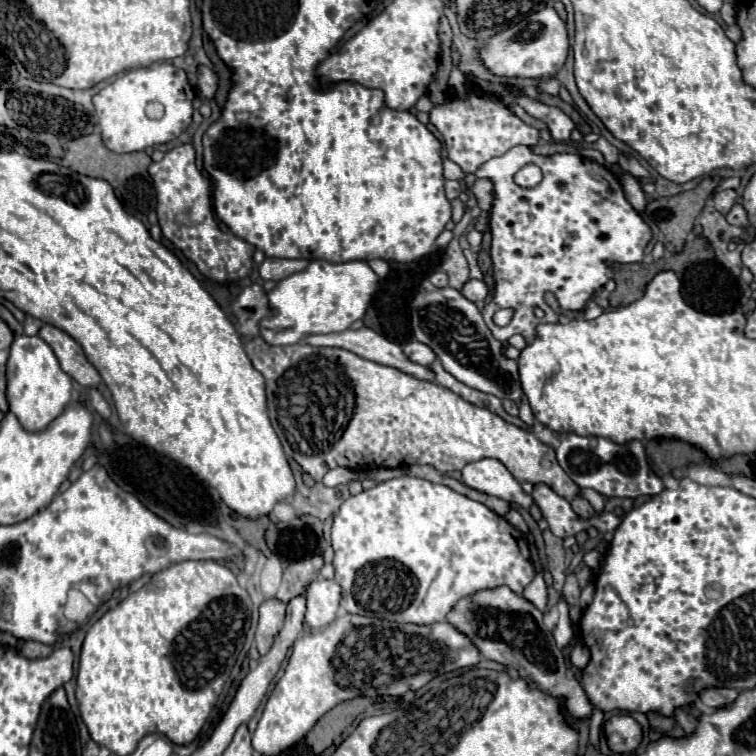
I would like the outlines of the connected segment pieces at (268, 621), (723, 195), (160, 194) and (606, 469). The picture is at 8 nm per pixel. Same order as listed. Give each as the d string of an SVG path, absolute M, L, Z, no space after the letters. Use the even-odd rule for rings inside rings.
M269 599L259 609L259 625L255 631L255 645L259 655L265 655L275 641L275 635L281 631L285 623L285 603L277 599Z
M727 189L727 191L719 191L715 197L713 197L713 203L715 203L715 209L721 213L721 215L727 215L729 209L735 205L737 201L737 193L733 189Z
M191 143L179 145L165 153L159 163L151 163L149 175L157 191L157 217L163 235L189 257L199 271L213 281L235 281L251 273L255 247L235 237L221 233L211 211L211 187L195 167L195 149Z
M569 433L557 449L557 461L579 487L591 487L605 497L635 499L639 495L657 495L663 491L661 479L649 469L645 447L635 439L625 445L617 445L603 437L581 437Z

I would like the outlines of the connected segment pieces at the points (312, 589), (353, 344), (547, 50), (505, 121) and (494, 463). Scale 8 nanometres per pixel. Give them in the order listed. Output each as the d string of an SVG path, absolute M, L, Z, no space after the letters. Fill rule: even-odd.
M315 579L307 589L307 613L305 621L311 627L329 625L339 611L341 603L341 587L335 581Z
M369 327L363 329L347 329L347 331L339 331L339 333L327 333L327 335L307 335L307 339L303 339L307 345L319 345L319 347L339 347L339 349L347 349L363 359L381 363L381 365L389 365L395 369L401 369L413 377L419 379L427 379L433 381L435 375L429 367L417 365L413 361L409 361L401 347L389 339L385 339L383 335L375 333Z
M547 7L539 13L529 15L527 19L519 21L515 27L509 27L477 47L477 55L481 65L487 69L489 75L495 77L529 77L529 79L549 79L555 77L557 71L563 67L569 51L567 27L555 13L555 9Z
M469 95L467 99L459 101L445 101L443 105L437 105L431 109L431 123L439 129L445 141L445 149L451 161L455 161L465 173L475 173L475 169L489 161L491 157L503 155L507 149L515 145L537 145L539 131L525 125L519 117L515 117L505 103L501 101L487 101L493 97L487 95ZM479 99L485 99L487 109L479 109Z
M481 459L465 465L463 483L487 495L495 495L505 501L517 503L523 509L529 509L533 503L533 497L523 491L521 483L497 459Z

